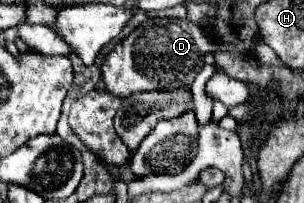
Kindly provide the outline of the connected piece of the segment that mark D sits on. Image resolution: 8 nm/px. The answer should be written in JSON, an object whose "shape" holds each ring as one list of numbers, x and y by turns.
{"shape":[[149,19,139,25,127,39,115,45,105,57,101,71,109,93,117,97,131,97,141,91,173,91,193,83,203,67,203,57,217,51,217,43,209,41,189,19]]}

